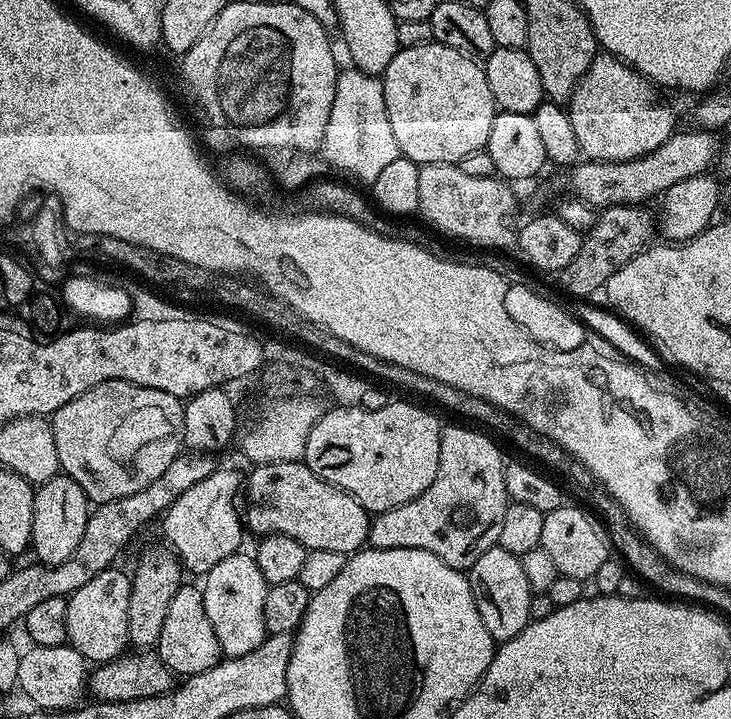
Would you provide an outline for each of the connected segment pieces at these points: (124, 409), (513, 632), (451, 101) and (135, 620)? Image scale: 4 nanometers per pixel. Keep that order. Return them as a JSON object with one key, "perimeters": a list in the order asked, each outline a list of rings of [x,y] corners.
{"perimeters":[[[[107,380],[90,390],[86,390],[82,394],[78,394],[73,400],[66,402],[66,406],[62,406],[59,410],[52,413],[50,423],[54,430],[54,446],[58,449],[60,472],[63,475],[74,478],[74,482],[78,482],[78,486],[82,486],[82,490],[87,494],[89,501],[93,505],[114,502],[114,498],[130,498],[130,494],[138,494],[138,490],[150,486],[150,482],[154,482],[154,478],[161,476],[166,471],[166,466],[170,466],[170,462],[174,462],[174,458],[180,455],[182,449],[185,447],[184,404],[181,397],[174,394],[166,394],[166,390],[154,390],[146,386],[131,384],[125,380]]],[[[497,546],[486,550],[486,554],[482,554],[482,558],[478,558],[478,562],[474,562],[474,566],[467,569],[466,575],[470,582],[470,590],[474,594],[474,602],[478,606],[478,614],[482,614],[482,622],[486,630],[490,630],[493,641],[503,642],[514,638],[528,625],[530,602],[534,593],[530,582],[526,582],[526,574],[522,571],[520,557],[510,554],[510,550]]],[[[435,42],[422,46],[401,48],[394,54],[390,66],[382,73],[386,114],[389,115],[394,139],[400,148],[400,156],[415,164],[459,164],[466,154],[487,149],[490,126],[494,126],[497,106],[490,94],[490,82],[486,82],[483,67],[466,54],[450,50]]],[[[167,546],[148,548],[141,554],[136,569],[131,569],[130,575],[132,589],[130,607],[126,614],[128,643],[133,649],[148,650],[159,645],[162,622],[166,622],[166,610],[170,610],[170,601],[174,594],[178,594],[182,583],[182,565],[171,548]]]]}

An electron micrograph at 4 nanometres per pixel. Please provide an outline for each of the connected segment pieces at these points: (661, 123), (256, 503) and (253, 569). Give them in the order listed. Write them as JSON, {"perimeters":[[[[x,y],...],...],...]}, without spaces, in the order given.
{"perimeters":[[[[596,55],[566,105],[581,157],[626,162],[658,150],[678,128],[671,106],[659,94],[657,85],[618,57]]],[[[299,461],[258,464],[246,476],[246,507],[242,516],[249,533],[257,532],[263,538],[274,534],[286,534],[309,550],[338,550],[345,554],[359,552],[368,544],[368,525],[370,514],[350,494],[335,488],[330,482],[315,476],[308,465]]],[[[241,550],[230,554],[230,558],[222,558],[214,570],[203,577],[202,591],[206,618],[210,618],[210,626],[214,626],[214,634],[218,638],[218,646],[225,657],[245,656],[250,654],[264,639],[264,615],[262,606],[266,602],[268,580],[262,574],[255,555]]]]}

